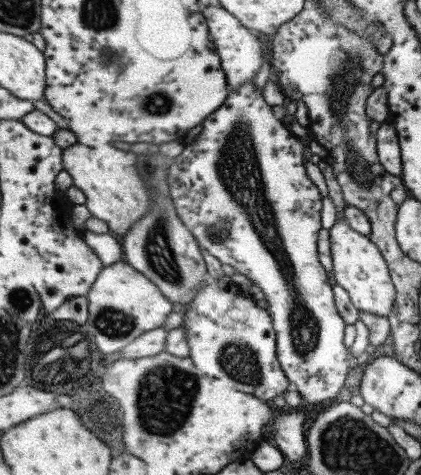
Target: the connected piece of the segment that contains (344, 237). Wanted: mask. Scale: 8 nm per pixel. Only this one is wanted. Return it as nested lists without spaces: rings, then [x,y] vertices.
[[[337,219],[328,229],[332,263],[331,281],[346,290],[359,312],[385,316],[392,310],[395,290],[378,246],[367,235],[355,233],[347,221]]]

